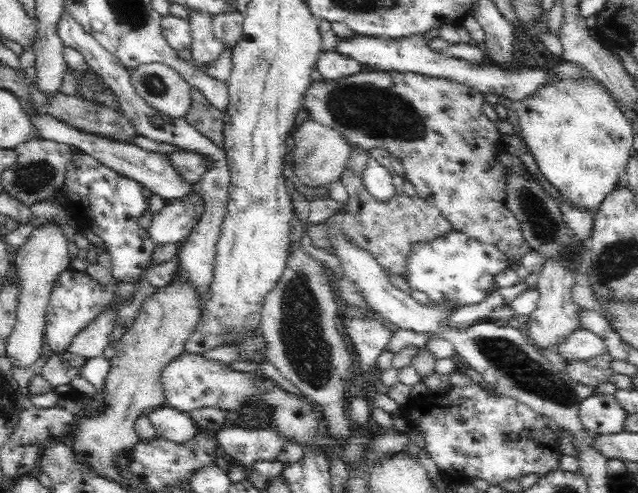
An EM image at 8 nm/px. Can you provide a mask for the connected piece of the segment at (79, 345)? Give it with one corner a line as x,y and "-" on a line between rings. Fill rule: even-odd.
109,311
101,313
84,331
81,331
69,346
67,352
60,354
65,365
69,366
67,359
71,355
83,356
85,359
103,355
107,348
111,333
111,318
113,313

